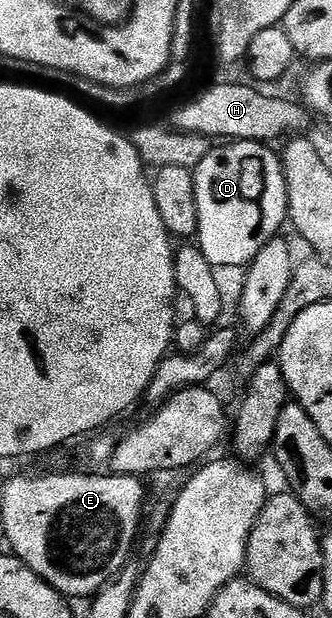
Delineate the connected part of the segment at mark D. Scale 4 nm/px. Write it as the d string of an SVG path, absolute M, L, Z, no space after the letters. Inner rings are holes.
M230 140L225 144L215 145L210 154L200 160L198 169L193 171L198 209L196 245L213 266L246 266L254 261L264 244L279 237L281 230L278 229L287 225L286 177L282 171L281 157L270 150L273 149L264 142Z

